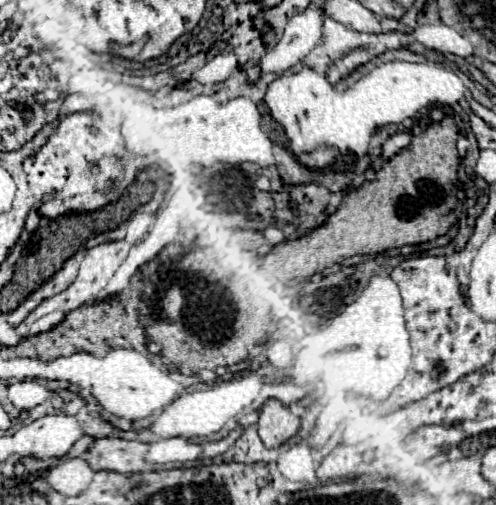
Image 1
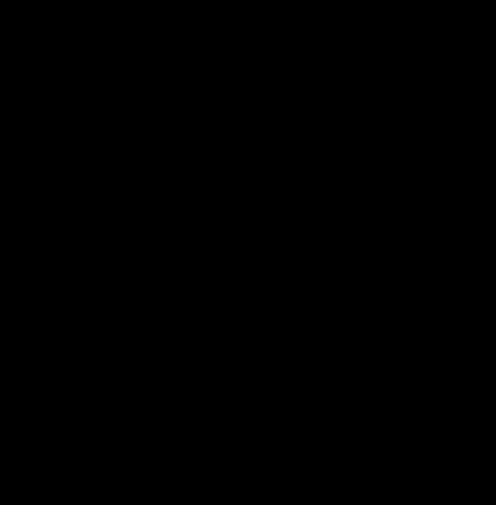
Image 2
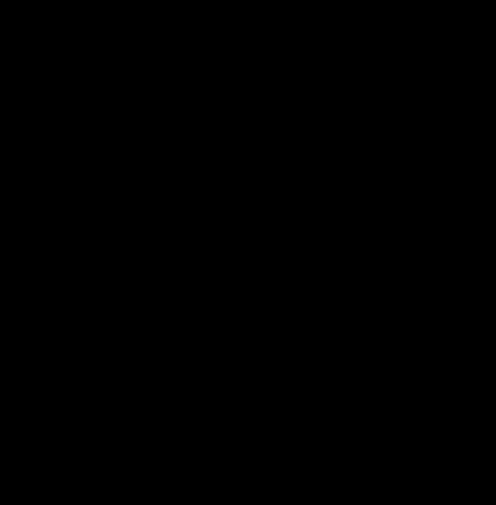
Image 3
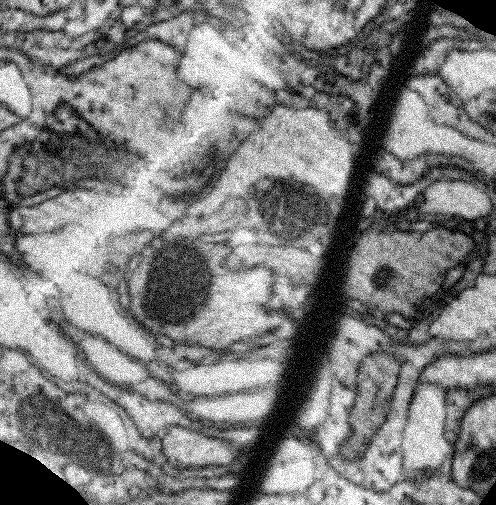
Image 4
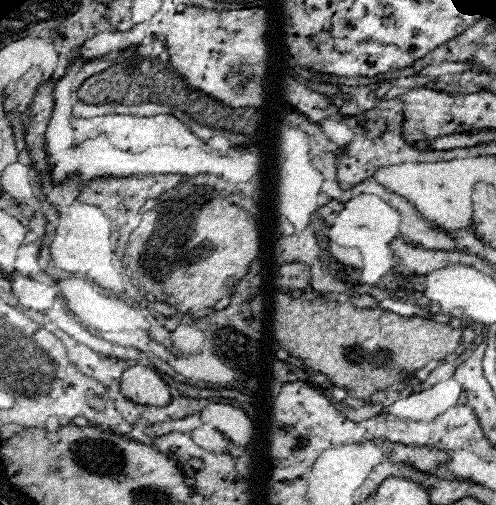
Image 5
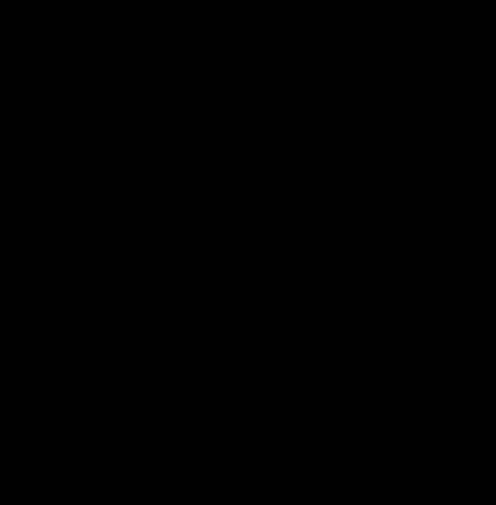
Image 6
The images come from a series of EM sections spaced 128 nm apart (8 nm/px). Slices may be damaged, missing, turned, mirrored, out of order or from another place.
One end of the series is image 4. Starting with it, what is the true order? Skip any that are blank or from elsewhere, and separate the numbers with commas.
4, 5, 1

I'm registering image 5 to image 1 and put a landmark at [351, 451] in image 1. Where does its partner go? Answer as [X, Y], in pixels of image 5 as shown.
[188, 447]

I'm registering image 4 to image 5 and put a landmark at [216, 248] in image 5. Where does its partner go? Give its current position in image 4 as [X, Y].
[234, 276]

